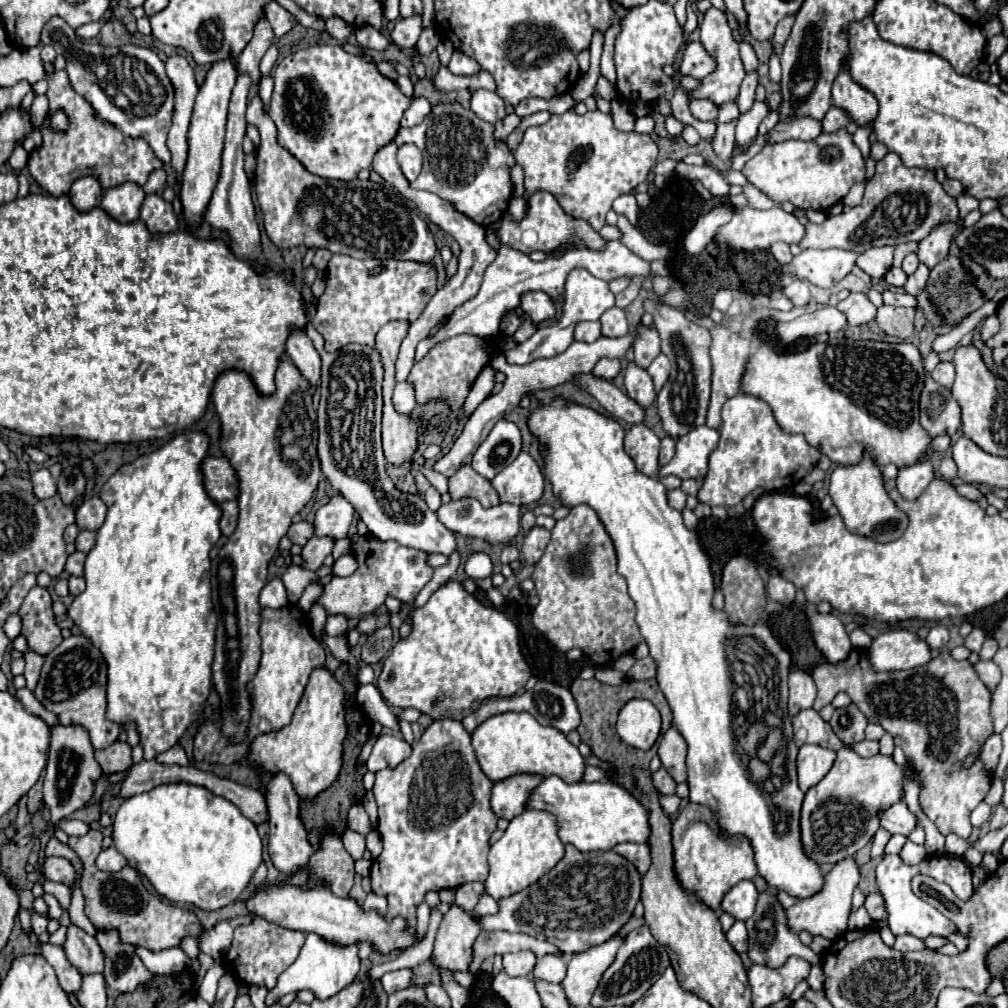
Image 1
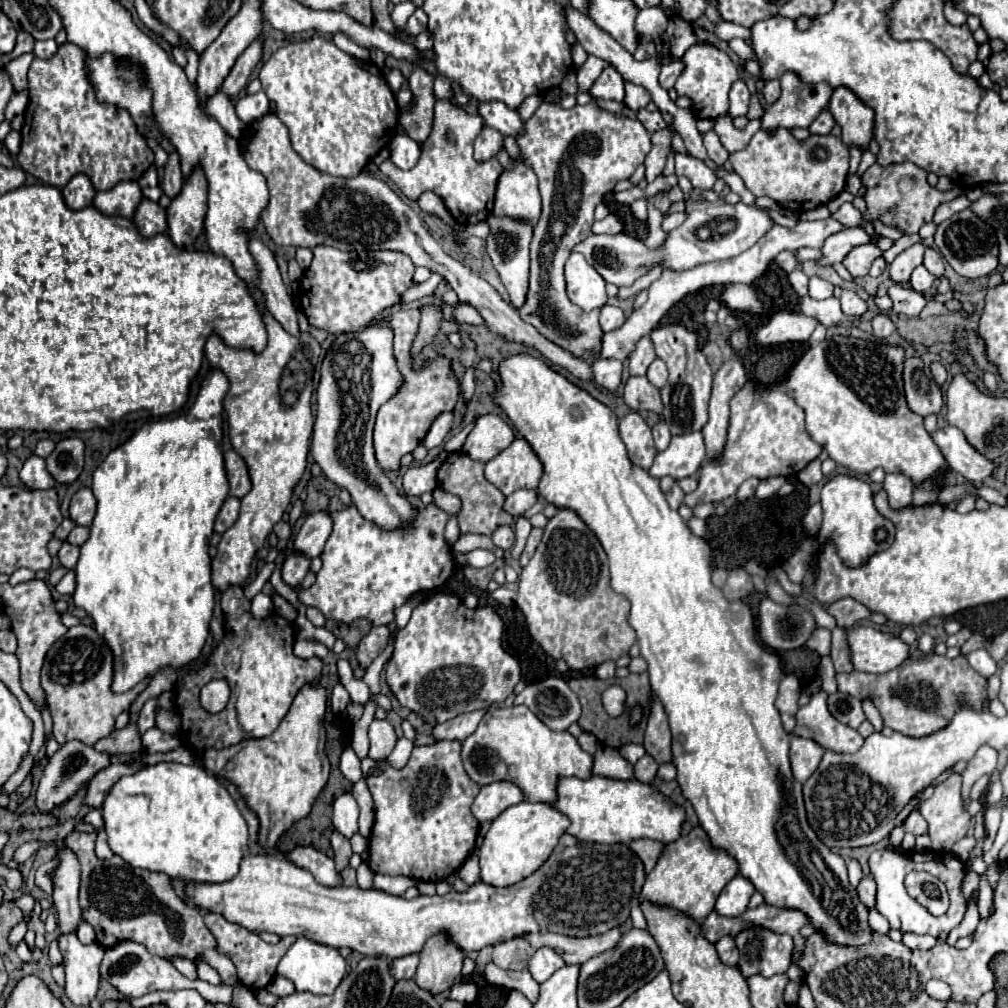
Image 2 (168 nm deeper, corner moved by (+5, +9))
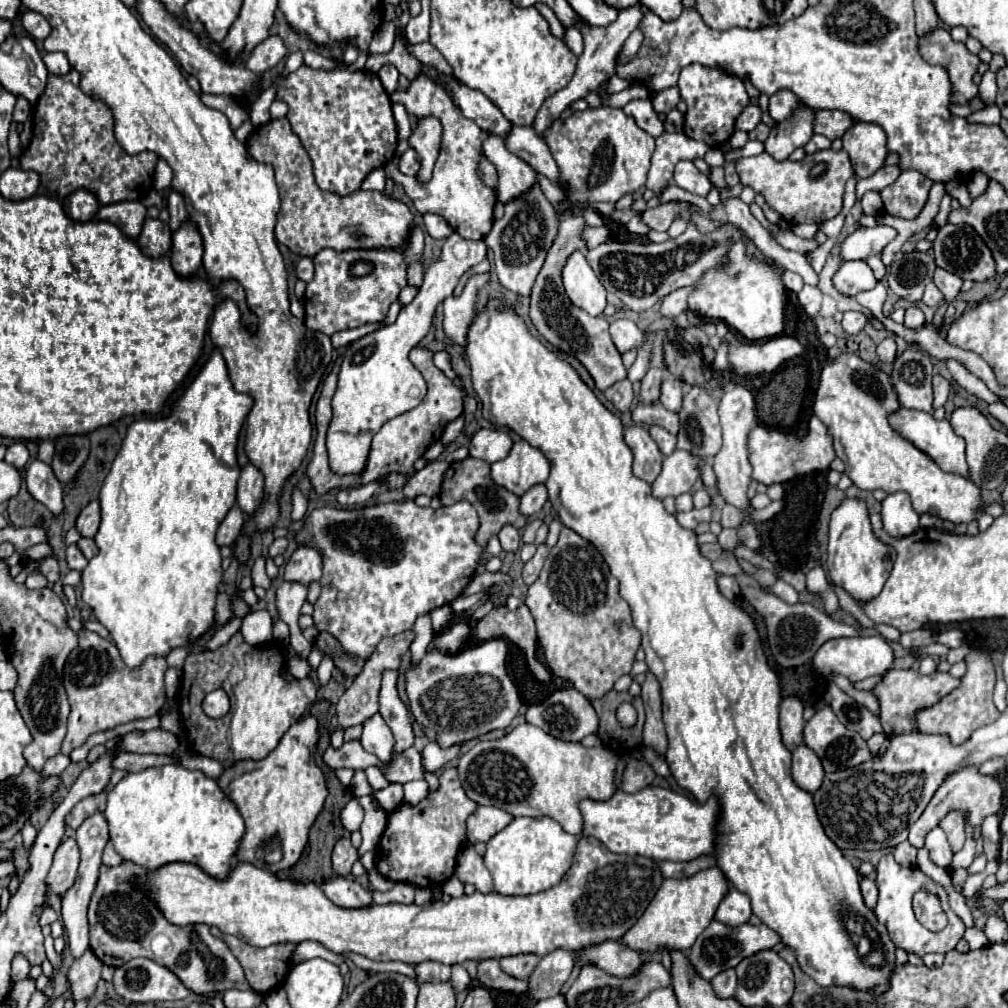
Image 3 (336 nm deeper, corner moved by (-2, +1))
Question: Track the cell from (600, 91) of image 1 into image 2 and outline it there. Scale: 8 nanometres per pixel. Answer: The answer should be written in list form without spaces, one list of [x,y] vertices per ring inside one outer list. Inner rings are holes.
[[[542,102],[534,116],[526,122],[526,130],[522,132],[522,138],[516,138],[524,164],[528,164],[534,174],[538,176],[538,188],[542,196],[542,214],[538,224],[534,226],[534,238],[530,244],[530,290],[526,296],[524,306],[518,310],[520,318],[528,324],[532,324],[544,338],[554,342],[556,346],[564,348],[576,358],[582,360],[596,360],[600,356],[602,346],[602,330],[598,324],[600,308],[592,312],[584,312],[576,304],[570,302],[566,296],[566,282],[564,282],[564,262],[570,256],[572,248],[582,242],[582,238],[592,234],[592,222],[594,222],[594,208],[602,202],[602,198],[614,190],[618,180],[628,180],[634,170],[644,162],[646,154],[650,152],[650,134],[648,130],[638,122],[622,114],[614,114],[608,110],[602,110],[596,106],[596,102],[588,102],[584,106],[574,106],[570,110],[564,110],[560,104],[548,104]]]

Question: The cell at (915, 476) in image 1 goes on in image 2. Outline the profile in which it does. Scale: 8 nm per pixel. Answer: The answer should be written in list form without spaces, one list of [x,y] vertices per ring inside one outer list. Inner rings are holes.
[[[888,474],[884,478],[884,490],[892,510],[900,510],[912,504],[912,482],[902,474]]]

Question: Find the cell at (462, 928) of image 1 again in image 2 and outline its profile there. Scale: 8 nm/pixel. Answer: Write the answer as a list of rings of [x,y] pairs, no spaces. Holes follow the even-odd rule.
[[[430,938],[420,952],[420,966],[414,980],[422,990],[434,996],[442,994],[450,990],[454,980],[460,976],[462,960],[462,950],[454,950],[446,938]]]

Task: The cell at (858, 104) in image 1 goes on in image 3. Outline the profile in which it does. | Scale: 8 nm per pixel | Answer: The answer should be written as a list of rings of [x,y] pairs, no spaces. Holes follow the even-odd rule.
[[[855,120],[853,126],[843,136],[843,150],[849,154],[855,174],[859,178],[867,178],[875,174],[887,156],[887,136],[879,124],[859,122]]]

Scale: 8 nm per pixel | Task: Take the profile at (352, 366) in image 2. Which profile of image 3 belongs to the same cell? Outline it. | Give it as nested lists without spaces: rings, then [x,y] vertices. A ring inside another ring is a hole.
[[[453,232],[445,240],[441,258],[425,270],[419,294],[413,298],[411,304],[403,306],[397,320],[347,346],[339,370],[337,390],[333,396],[333,420],[327,430],[329,466],[335,474],[361,474],[367,466],[373,434],[377,434],[387,420],[409,412],[425,398],[427,384],[421,378],[421,372],[409,362],[409,350],[417,346],[421,338],[429,332],[435,308],[453,294],[459,278],[471,266],[479,264],[485,254],[487,246],[483,240],[473,242]]]

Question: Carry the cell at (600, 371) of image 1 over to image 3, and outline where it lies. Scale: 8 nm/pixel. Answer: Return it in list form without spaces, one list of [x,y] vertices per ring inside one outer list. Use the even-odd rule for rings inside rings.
[[[625,378],[621,382],[615,382],[613,386],[609,386],[605,392],[605,398],[619,410],[619,412],[627,412],[633,400],[633,390],[631,390],[631,382]]]

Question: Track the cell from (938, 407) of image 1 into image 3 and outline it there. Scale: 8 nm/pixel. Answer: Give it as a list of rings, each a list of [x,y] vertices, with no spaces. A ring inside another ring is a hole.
[[[909,348],[895,358],[891,380],[903,408],[933,412],[931,378],[933,378],[933,366],[927,352]]]

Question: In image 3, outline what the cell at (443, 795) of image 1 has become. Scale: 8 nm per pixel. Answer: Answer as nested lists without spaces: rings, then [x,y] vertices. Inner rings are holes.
[[[445,768],[439,774],[439,788],[435,792],[429,792],[419,804],[401,802],[395,810],[389,812],[387,828],[385,828],[379,848],[377,848],[377,872],[389,880],[407,882],[407,884],[413,884],[419,888],[443,886],[455,874],[457,854],[461,852],[463,844],[467,842],[465,822],[467,822],[469,814],[473,814],[475,808],[477,808],[477,802],[473,802],[465,794],[465,790],[461,790],[457,768]]]

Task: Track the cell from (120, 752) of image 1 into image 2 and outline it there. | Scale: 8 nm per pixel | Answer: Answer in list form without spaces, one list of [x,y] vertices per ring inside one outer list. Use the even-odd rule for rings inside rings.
[[[130,722],[122,730],[110,732],[106,738],[102,738],[94,744],[94,750],[108,752],[112,756],[122,756],[122,754],[132,756],[132,754],[142,752],[142,736],[138,732],[136,722]]]

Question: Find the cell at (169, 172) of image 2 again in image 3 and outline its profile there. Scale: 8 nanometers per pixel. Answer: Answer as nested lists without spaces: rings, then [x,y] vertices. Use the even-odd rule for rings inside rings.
[[[173,190],[167,198],[167,208],[169,208],[169,214],[171,214],[169,226],[171,226],[171,230],[177,230],[187,220],[187,210],[185,210],[185,202],[183,202],[181,194],[177,194]]]

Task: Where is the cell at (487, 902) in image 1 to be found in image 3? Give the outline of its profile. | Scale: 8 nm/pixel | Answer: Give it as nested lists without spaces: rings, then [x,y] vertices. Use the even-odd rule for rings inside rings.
[[[457,876],[449,878],[449,882],[443,884],[443,894],[449,894],[451,898],[459,898],[459,896],[463,896],[463,882],[461,882]]]

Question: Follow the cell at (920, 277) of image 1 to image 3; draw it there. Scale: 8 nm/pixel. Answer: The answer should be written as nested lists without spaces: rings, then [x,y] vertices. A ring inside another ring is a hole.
[[[929,282],[925,288],[925,294],[923,294],[923,302],[927,306],[937,306],[941,300],[943,300],[943,294],[937,290],[937,286],[933,282]]]

